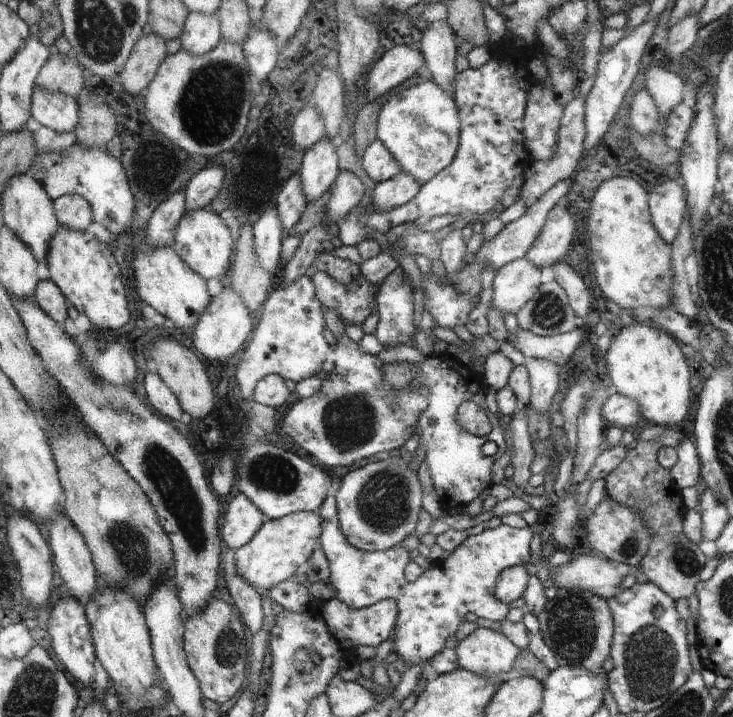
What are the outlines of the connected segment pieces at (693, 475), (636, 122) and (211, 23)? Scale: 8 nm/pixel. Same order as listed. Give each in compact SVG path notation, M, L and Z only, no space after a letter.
M683 434L681 442L675 446L677 460L668 469L671 478L681 489L683 487L697 487L700 485L701 468L696 446Z
M643 88L633 97L628 109L628 116L633 130L639 136L647 136L654 132L657 122L659 122L660 112L653 104L653 98Z
M190 12L180 38L187 52L193 56L205 56L222 42L222 22L217 14L207 16L203 12Z

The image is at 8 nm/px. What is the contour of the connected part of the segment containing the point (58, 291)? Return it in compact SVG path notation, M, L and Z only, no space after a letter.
M46 274L38 284L38 290L34 298L37 300L37 304L43 308L43 312L47 312L60 325L69 318L67 314L67 298L63 294L63 290Z

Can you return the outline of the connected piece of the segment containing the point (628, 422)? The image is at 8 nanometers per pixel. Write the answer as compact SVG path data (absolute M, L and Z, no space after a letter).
M619 393L607 397L601 406L600 417L611 426L628 430L643 420L637 412L637 404Z

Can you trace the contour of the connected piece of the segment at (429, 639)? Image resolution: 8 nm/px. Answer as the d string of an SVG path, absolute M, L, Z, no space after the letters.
M331 493L321 507L323 518L323 548L329 561L329 583L339 598L355 610L374 605L383 599L393 599L398 604L398 623L394 629L393 649L406 666L430 661L445 648L457 626L464 621L467 612L485 620L500 622L507 614L507 604L493 596L495 579L502 570L520 563L529 562L529 540L533 531L528 527L515 528L499 525L484 529L476 535L469 535L440 563L432 563L428 571L415 582L405 580L403 570L412 554L405 546L395 546L387 552L369 553L355 548L343 534L339 520L338 502Z

